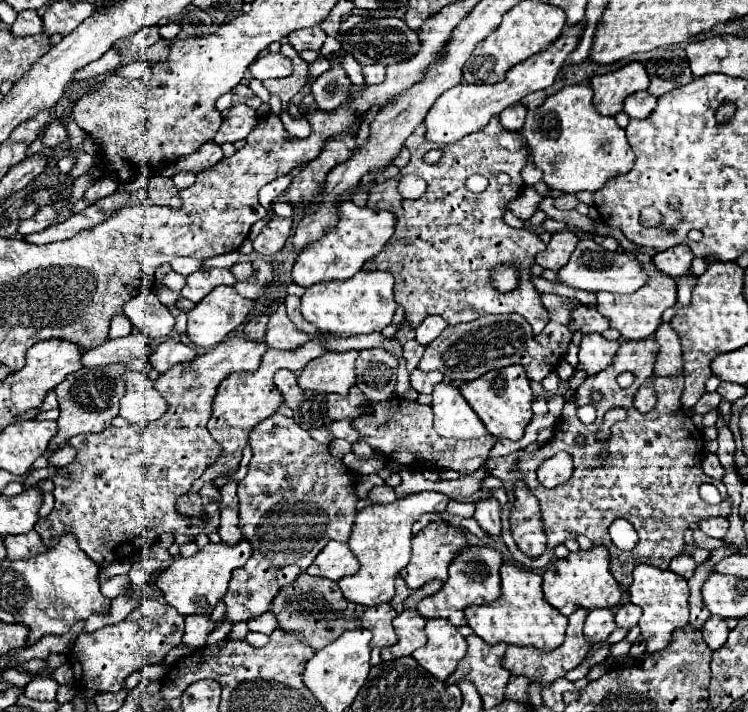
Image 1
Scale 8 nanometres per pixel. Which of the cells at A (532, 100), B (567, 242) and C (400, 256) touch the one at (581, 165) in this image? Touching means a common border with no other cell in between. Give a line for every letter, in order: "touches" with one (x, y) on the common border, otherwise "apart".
A: touches (538, 106)
B: apart
C: touches (525, 145)

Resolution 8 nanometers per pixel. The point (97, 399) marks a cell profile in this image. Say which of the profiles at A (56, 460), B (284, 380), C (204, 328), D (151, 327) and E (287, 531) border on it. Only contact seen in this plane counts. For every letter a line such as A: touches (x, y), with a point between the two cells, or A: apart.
A: touches (59, 448)
B: apart
C: apart
D: apart
E: apart

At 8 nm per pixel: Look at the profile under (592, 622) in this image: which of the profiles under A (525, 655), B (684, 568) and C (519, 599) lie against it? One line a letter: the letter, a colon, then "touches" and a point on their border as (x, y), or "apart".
A: touches (583, 630)
B: apart
C: apart

